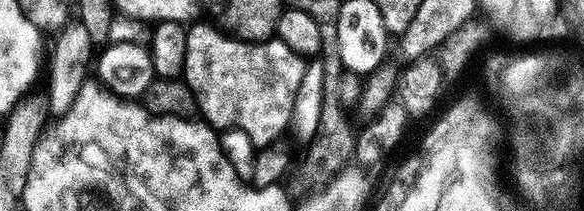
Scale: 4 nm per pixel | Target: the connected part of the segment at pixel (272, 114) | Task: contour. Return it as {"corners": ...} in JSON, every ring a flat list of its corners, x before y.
{"corners":[[197,24,187,29,183,80,197,100,200,116,218,131,243,131,258,147,274,144,293,120,295,91,299,91,306,58,276,39,246,41]]}

